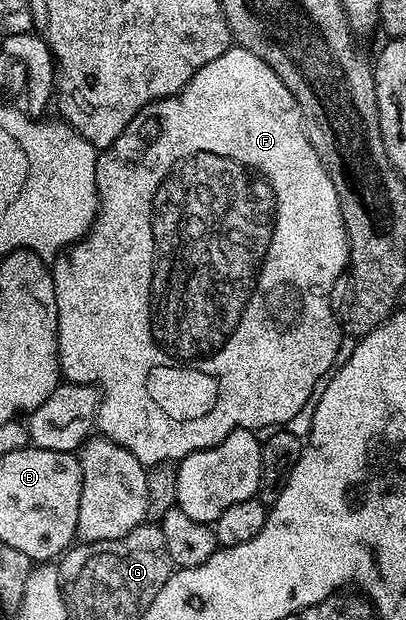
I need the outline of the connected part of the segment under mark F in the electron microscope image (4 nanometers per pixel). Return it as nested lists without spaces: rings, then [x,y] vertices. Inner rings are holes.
[[[233,45],[229,47],[222,57],[214,57],[176,95],[167,95],[165,99],[157,99],[154,103],[147,103],[134,118],[128,122],[124,132],[119,135],[110,146],[99,152],[96,161],[97,193],[99,196],[99,210],[96,220],[92,223],[92,229],[67,252],[68,263],[60,263],[51,268],[54,281],[54,293],[58,305],[58,353],[60,354],[60,373],[67,382],[86,383],[95,385],[100,392],[100,408],[96,410],[95,426],[99,434],[105,439],[114,441],[120,447],[125,447],[138,462],[145,465],[153,463],[170,463],[184,459],[187,455],[193,455],[196,451],[205,451],[218,446],[231,431],[243,429],[253,433],[259,432],[259,427],[276,429],[281,425],[287,425],[290,417],[306,405],[312,391],[321,386],[322,380],[337,366],[340,355],[340,335],[342,336],[342,323],[332,312],[332,286],[340,274],[345,274],[348,267],[348,234],[344,228],[344,214],[340,208],[338,189],[334,189],[334,181],[330,181],[328,171],[320,160],[320,154],[310,145],[308,131],[304,128],[304,115],[300,112],[300,106],[295,97],[286,89],[286,85],[262,61],[262,57],[256,57],[244,47]]]

